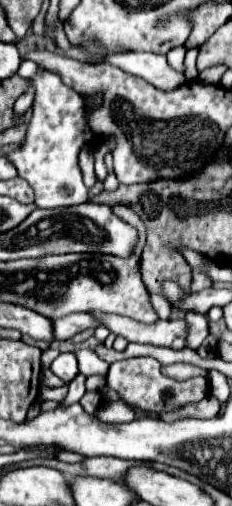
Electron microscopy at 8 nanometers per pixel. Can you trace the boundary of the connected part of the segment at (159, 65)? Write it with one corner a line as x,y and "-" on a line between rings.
126,52
110,54
108,58
106,56
104,58
92,58
90,62
92,64
106,62
106,64
118,66
124,72
139,76
163,91
171,91
186,82
182,73
170,67
165,55
150,52

